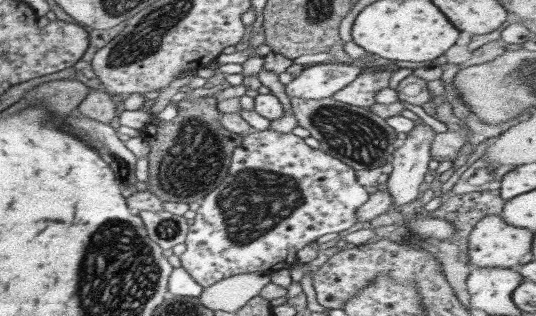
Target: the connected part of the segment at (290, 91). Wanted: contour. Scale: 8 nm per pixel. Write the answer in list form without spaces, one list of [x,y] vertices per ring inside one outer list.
[[[329,63],[306,65],[298,76],[284,86],[284,92],[288,97],[297,97],[305,100],[315,100],[334,96],[335,93],[346,87],[363,69],[350,66],[350,63]]]

